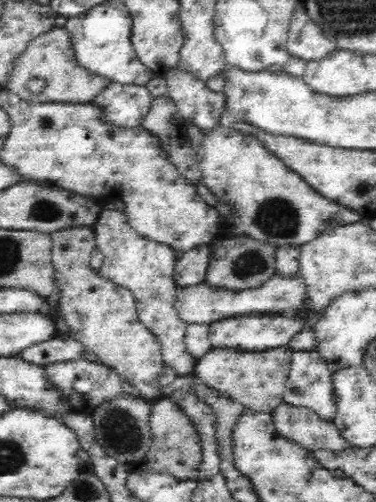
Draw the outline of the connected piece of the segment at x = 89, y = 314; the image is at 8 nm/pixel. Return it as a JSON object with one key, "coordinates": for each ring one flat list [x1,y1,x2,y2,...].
{"coordinates":[[74,227,50,235,53,243,50,283,56,299,54,308,62,315,54,320,60,321,60,329,64,331,55,335,88,344,89,351,98,355,98,361,120,370,136,386,144,401,154,403,165,398,160,373,166,364,159,339,138,323,133,293,90,265,91,252,97,245,94,229]]}

